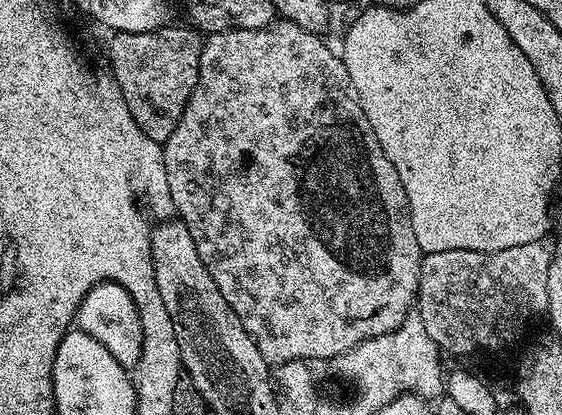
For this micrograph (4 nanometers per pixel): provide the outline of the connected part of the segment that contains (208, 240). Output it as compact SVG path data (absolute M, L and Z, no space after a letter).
M284 18L261 29L234 27L231 31L210 32L203 40L197 83L185 105L185 113L181 113L177 129L162 143L162 149L174 214L189 229L193 245L197 245L205 269L209 269L209 277L217 281L221 297L229 301L229 309L237 313L237 321L241 321L245 333L249 333L268 365L298 359L334 361L361 341L397 329L412 314L425 252L417 245L417 236L413 233L405 185L401 185L393 161L383 155L373 125L369 125L361 105L355 100L342 58L336 52L334 55L316 32L301 29L301 25L293 25Z

